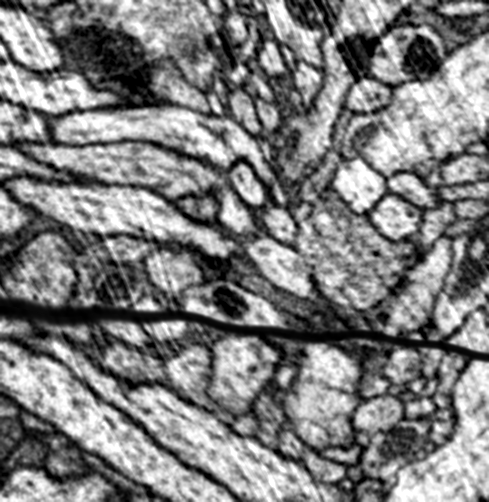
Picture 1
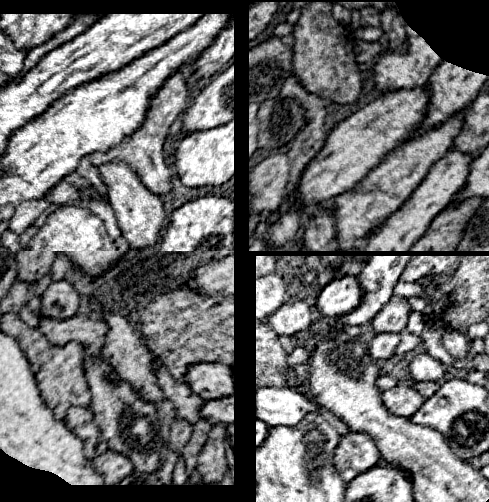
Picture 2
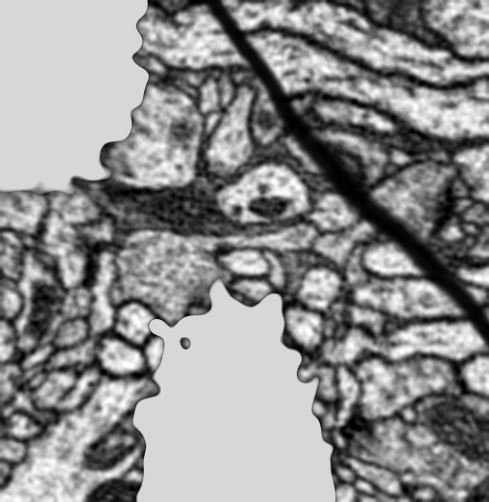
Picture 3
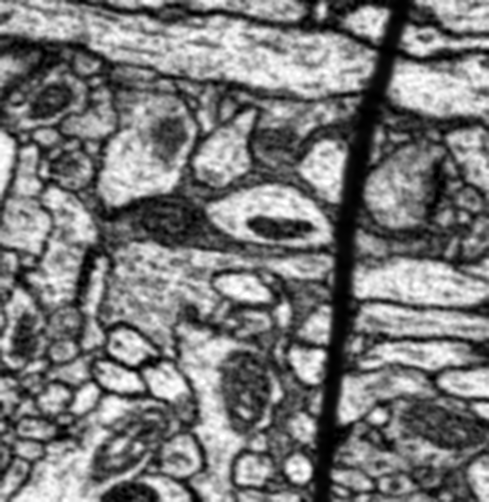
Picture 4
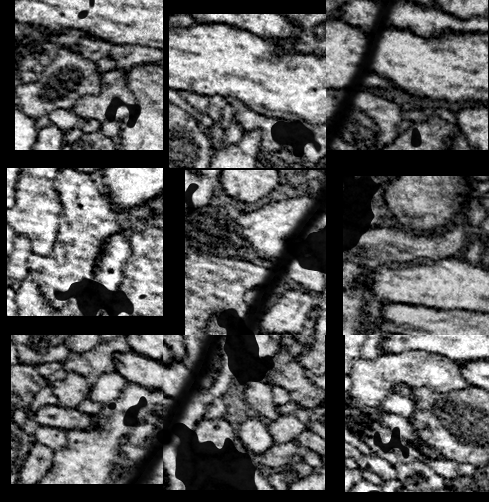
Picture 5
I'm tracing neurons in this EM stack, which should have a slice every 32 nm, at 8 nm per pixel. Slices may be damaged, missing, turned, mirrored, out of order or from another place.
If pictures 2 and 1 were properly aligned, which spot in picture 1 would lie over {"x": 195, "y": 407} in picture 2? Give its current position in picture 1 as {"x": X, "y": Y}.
{"x": 430, "y": 208}

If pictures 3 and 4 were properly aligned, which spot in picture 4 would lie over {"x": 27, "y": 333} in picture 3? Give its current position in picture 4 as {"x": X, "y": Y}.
{"x": 11, "y": 348}

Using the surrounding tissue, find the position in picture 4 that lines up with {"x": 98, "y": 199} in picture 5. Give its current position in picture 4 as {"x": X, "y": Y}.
{"x": 83, "y": 216}

